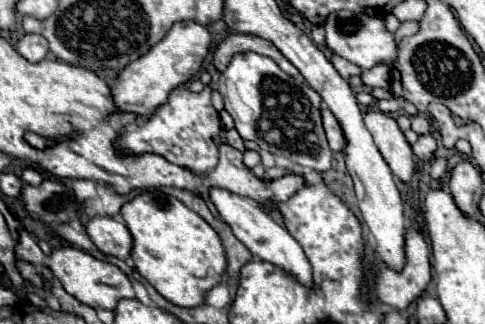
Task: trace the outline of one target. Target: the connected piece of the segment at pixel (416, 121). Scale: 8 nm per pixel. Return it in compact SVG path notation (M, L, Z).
M423 113L415 115L415 117L411 119L411 129L413 129L417 135L425 135L425 133L429 133L429 131L431 131L431 123L429 123L429 117L425 117Z

